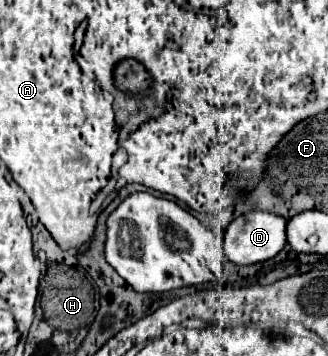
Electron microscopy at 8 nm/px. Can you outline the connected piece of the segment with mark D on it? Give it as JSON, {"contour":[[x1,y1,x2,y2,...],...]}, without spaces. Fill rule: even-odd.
{"contour":[[252,210,252,212,236,218,234,222,230,222,226,236,224,236,226,256,230,258,230,262,240,264,240,266,266,262,266,260,274,258,284,246,286,246,286,220,276,214,262,212,262,210]]}

